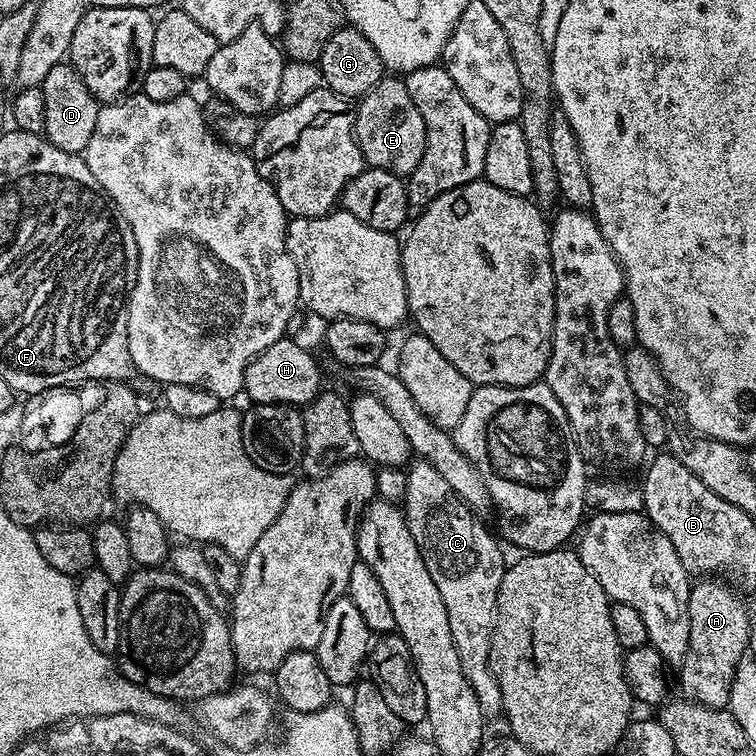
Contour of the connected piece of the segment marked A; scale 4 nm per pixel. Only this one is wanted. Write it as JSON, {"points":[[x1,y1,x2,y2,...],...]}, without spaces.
{"points":[[700,578,691,585,689,594,689,648,684,661,678,667,680,688,685,697,693,704,707,708,728,708,728,699,732,689,732,675,736,673,736,663,745,655,748,648,749,613,744,613,745,597,731,583,716,580,720,578]]}

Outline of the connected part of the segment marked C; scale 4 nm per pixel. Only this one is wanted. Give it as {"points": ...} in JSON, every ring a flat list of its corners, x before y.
{"points":[[419,458,407,465,406,494,402,501,402,511,408,520,408,529,422,554,422,562,426,562,426,570,430,570,430,578,434,578,434,586,438,586,438,594,442,594,442,602,446,602,446,614,450,618,451,634,454,646,458,650,460,664,464,668,466,678,478,698,480,708,485,714,499,713,502,705,502,690,496,685,496,676,487,661,492,649,491,636,496,629,496,607,498,606,498,590,502,586,506,559,500,549,501,541,484,529,483,519,478,518,458,493,430,466,430,462]]}

